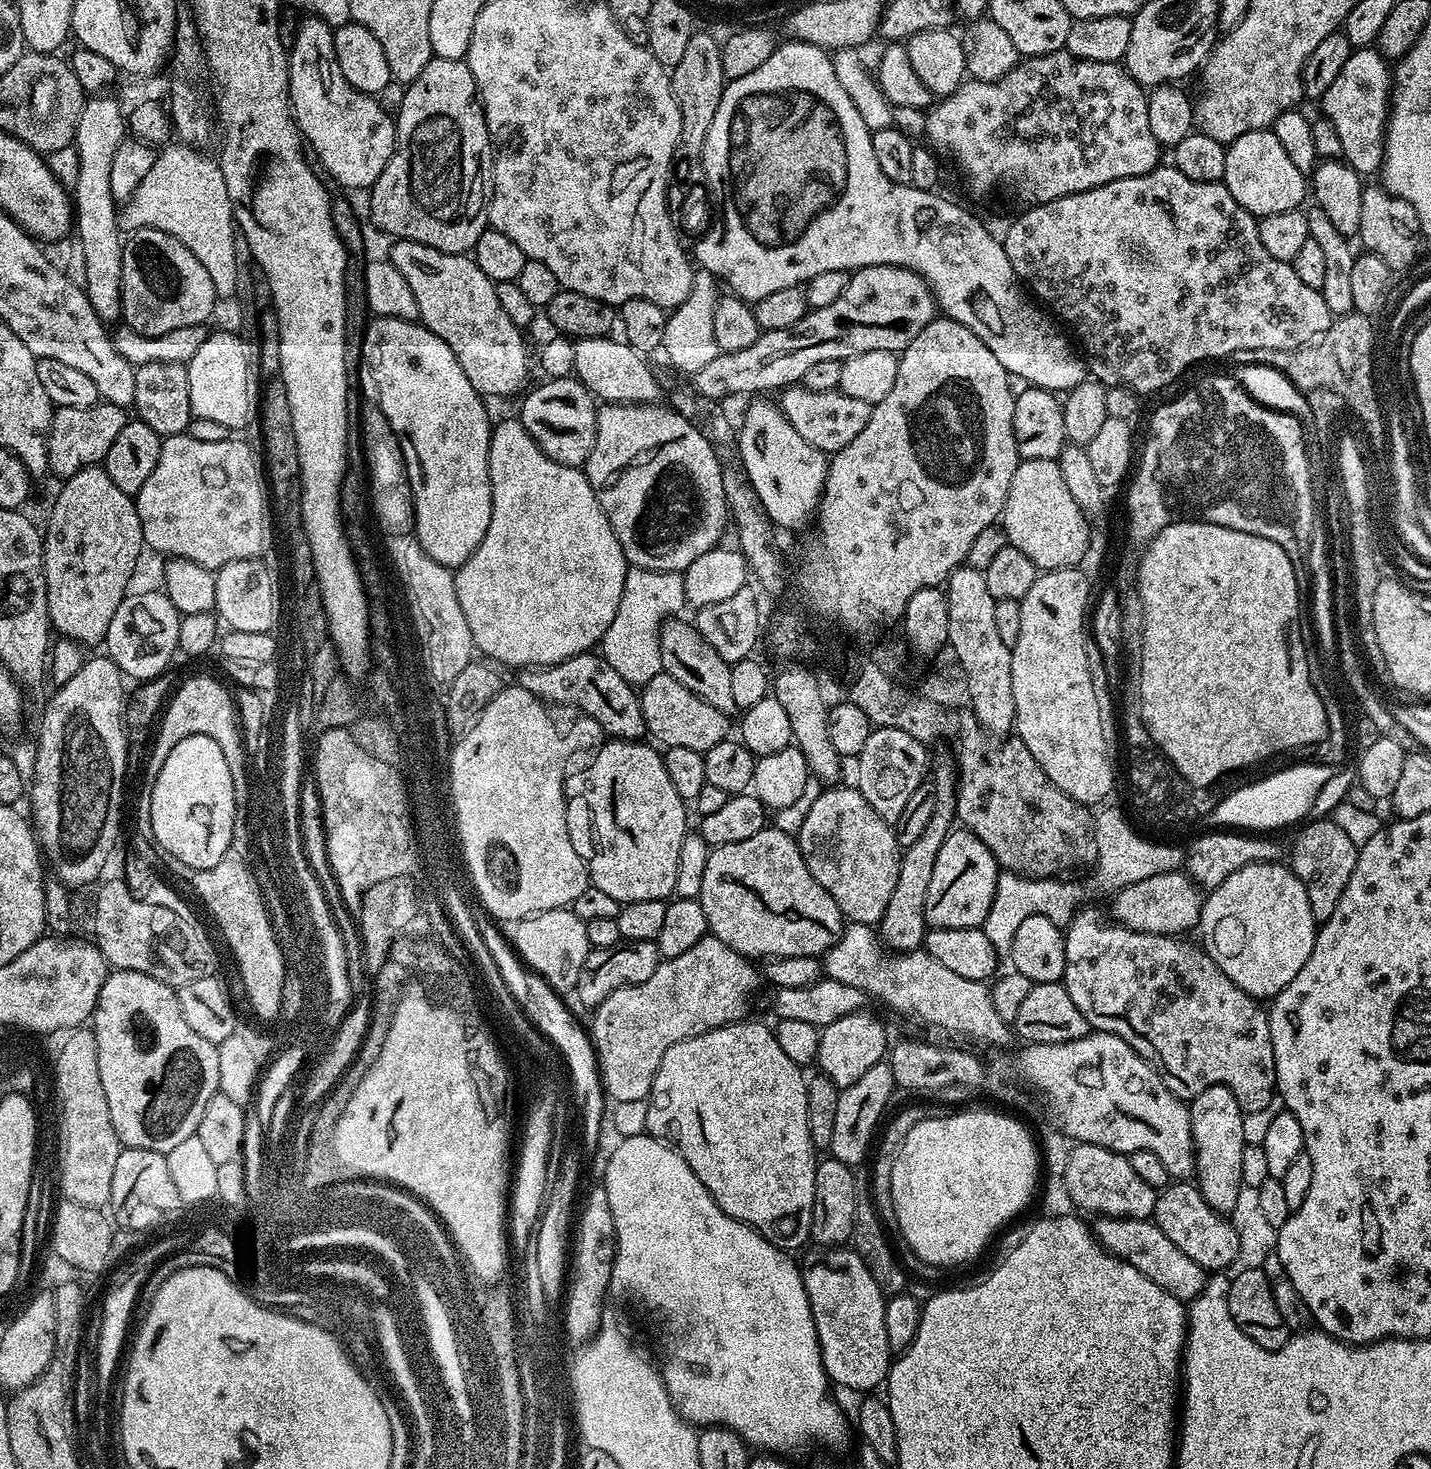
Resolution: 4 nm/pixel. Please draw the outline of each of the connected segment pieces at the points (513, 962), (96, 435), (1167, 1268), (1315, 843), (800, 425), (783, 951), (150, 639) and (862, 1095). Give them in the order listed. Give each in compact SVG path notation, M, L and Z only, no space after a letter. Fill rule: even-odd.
M482 906L475 907L472 915L474 917L474 932L486 944L487 950L494 958L498 971L505 979L506 986L513 994L513 998L522 1007L527 1017L540 1030L541 1033L554 1045L555 1051L560 1051L565 1056L566 1068L570 1072L576 1068L576 1076L571 1079L574 1092L581 1096L582 1101L588 1106L606 1106L606 1096L602 1091L602 1081L596 1063L596 1049L592 1047L589 1033L580 1029L578 1021L572 1017L572 1012L563 1004L561 997L553 992L552 987L545 984L535 972L529 970L522 963L519 955L514 951L513 945L500 933L501 925Z
M98 402L93 408L56 408L48 431L48 472L67 478L78 474L83 468L99 465L129 419L125 409L107 402Z
M1100 1216L1094 1224L1094 1235L1108 1252L1119 1260L1125 1260L1134 1266L1150 1282L1162 1286L1171 1296L1177 1296L1182 1302L1191 1302L1200 1295L1206 1283L1206 1269L1198 1266L1194 1258L1182 1254L1166 1234L1162 1234L1160 1227L1151 1219L1135 1220L1125 1216Z
M1316 818L1311 822L1313 824L1305 823L1300 828L1305 827L1292 844L1290 867L1302 886L1306 886L1306 898L1310 898L1310 914L1318 922L1323 922L1330 918L1330 914L1334 914L1334 906L1338 906L1338 898L1342 898L1342 890L1346 890L1350 874L1354 874L1358 847L1332 818Z
M789 386L779 396L778 407L790 426L794 426L810 446L825 454L834 454L842 450L842 446L850 446L850 442L866 430L866 422L872 417L873 405L862 402L862 398L850 398L850 394L839 390L809 392L800 386Z
M766 826L742 842L717 844L708 853L706 874L702 874L702 890L698 897L706 913L708 931L726 946L749 958L785 956L823 957L840 940L846 918L838 910L838 902L810 874L800 853L796 836L786 834L775 826Z
M163 591L148 594L125 595L124 600L119 604L114 612L114 617L110 620L107 627L107 634L104 639L104 647L107 655L120 668L125 677L134 678L133 681L143 682L152 680L160 676L169 667L167 666L179 649L178 626L180 625L181 613L179 613L167 595Z
M887 1062L870 1066L870 1070L866 1070L866 1074L862 1074L862 1078L858 1078L858 1082L854 1082L854 1086L841 1091L838 1098L838 1114L834 1114L831 1159L841 1160L843 1164L849 1166L857 1166L856 1164L862 1163L864 1159L866 1159L865 1161L869 1159L874 1137L885 1119L884 1111L887 1110L888 1103L892 1100L892 1092L896 1091L892 1067ZM868 1147L870 1147L869 1152Z

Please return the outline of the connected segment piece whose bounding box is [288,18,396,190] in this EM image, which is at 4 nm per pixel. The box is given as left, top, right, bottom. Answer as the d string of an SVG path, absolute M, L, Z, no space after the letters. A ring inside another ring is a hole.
M308 18L308 21L301 26L293 38L292 44L290 40L290 51L288 52L288 98L292 101L292 114L296 118L296 127L300 129L300 135L306 141L307 147L316 151L316 156L320 159L320 164L341 184L344 188L364 188L371 189L373 182L382 174L382 170L386 170L386 166L390 162L390 158L396 149L396 122L391 115L384 113L384 108L379 104L375 95L360 92L354 86L350 86L350 82L346 82L346 78L342 78L342 70L336 61L336 51L332 45L333 29L325 24L319 18Z

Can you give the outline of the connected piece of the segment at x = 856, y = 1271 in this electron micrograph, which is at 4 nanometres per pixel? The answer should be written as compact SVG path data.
M840 1246L828 1250L821 1260L803 1269L804 1289L820 1343L824 1369L833 1385L841 1384L852 1392L868 1394L871 1388L885 1383L894 1359L886 1342L886 1294L874 1282L866 1262L857 1252Z

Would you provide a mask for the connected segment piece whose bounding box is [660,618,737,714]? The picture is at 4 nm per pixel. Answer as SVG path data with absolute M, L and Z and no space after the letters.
M672 618L665 623L660 630L660 649L662 650L662 666L675 680L682 682L686 690L698 694L714 710L732 714L737 711L733 693L730 687L730 674L732 665L725 662L722 654L702 638L702 634L697 630L695 623L688 624L684 618Z

